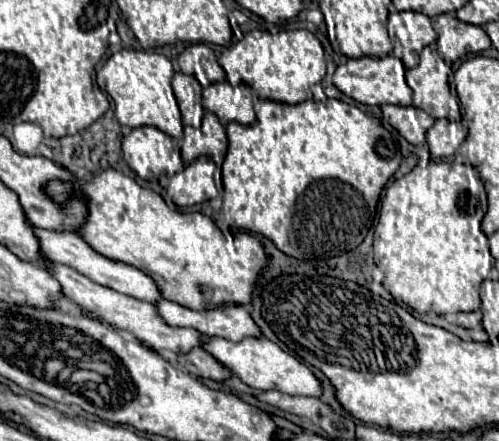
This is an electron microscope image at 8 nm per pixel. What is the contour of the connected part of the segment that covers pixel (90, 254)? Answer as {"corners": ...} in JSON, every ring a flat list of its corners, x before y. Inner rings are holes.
{"corners":[[34,228,36,236,40,238,40,248,44,252,46,258,50,258,52,262,58,264,66,264,78,272,82,272,84,276,88,276,90,280,108,286,116,292,122,292,126,296,156,304,158,300,162,300,160,296,160,288,156,284,156,280,152,280,152,276,140,272,138,268,132,268,130,264,120,264,118,260,108,260,106,256,100,256,100,252,96,252,94,248,88,248,86,240,80,240,78,234,70,234,70,232,52,232,52,230,44,230,44,228]]}

